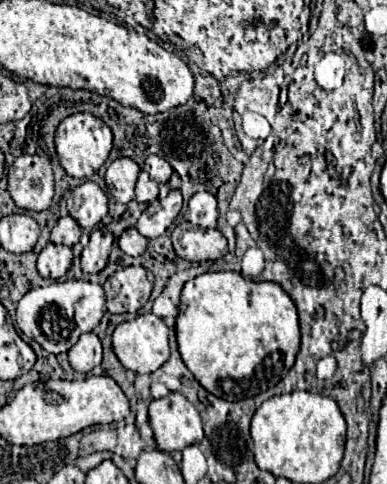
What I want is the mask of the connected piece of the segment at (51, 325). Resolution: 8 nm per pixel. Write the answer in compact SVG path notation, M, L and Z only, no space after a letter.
M65 280L29 290L17 304L17 326L27 338L39 342L43 350L59 354L69 352L81 334L91 332L101 322L103 312L105 292L99 284L85 280Z

